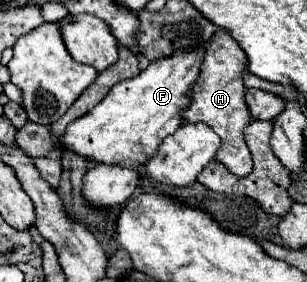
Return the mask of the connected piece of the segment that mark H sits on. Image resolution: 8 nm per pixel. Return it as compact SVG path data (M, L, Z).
M217 30L211 38L211 44L205 54L205 62L201 68L201 78L195 88L193 106L185 112L185 122L205 122L221 136L221 148L217 150L217 160L223 162L233 174L247 176L253 170L253 160L249 146L245 144L243 130L255 118L249 114L249 106L245 102L245 84L243 74L247 70L247 54L235 42L235 38L227 30Z

